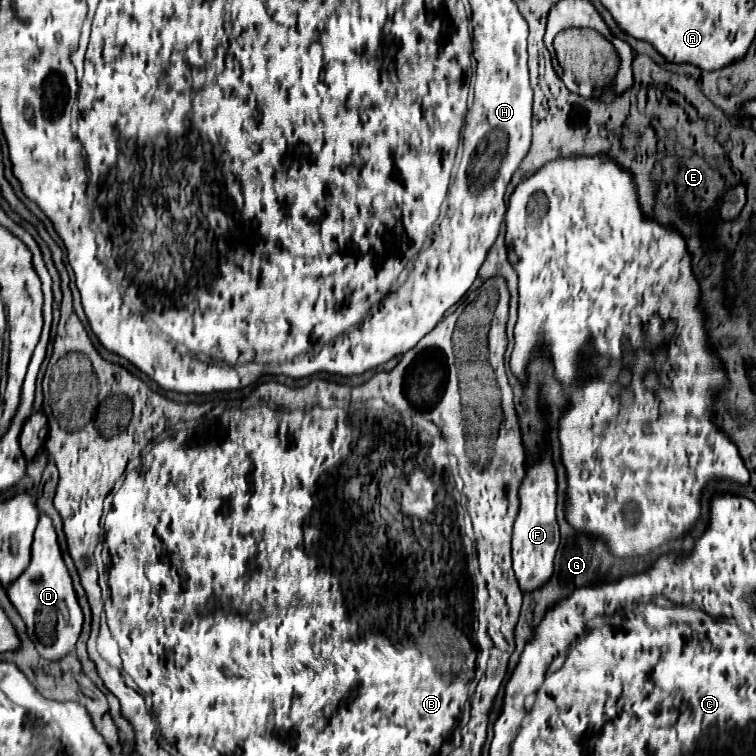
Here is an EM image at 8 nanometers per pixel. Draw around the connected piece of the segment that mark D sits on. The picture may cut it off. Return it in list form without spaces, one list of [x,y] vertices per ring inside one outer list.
[[[40,513],[40,521],[38,521],[36,533],[34,533],[30,567],[10,585],[8,597],[10,597],[12,605],[16,607],[16,611],[20,613],[20,617],[24,619],[24,623],[28,627],[28,637],[36,645],[36,651],[44,659],[48,659],[48,661],[60,661],[66,655],[70,655],[70,653],[76,651],[76,641],[78,641],[80,631],[82,631],[84,613],[82,613],[82,607],[78,603],[78,597],[76,597],[76,591],[74,591],[74,585],[72,585],[72,579],[70,579],[70,573],[68,573],[68,567],[66,567],[66,563],[62,559],[62,551],[60,551],[60,545],[58,545],[58,537],[56,537],[54,525],[52,525],[50,517],[44,515],[44,513]]]

